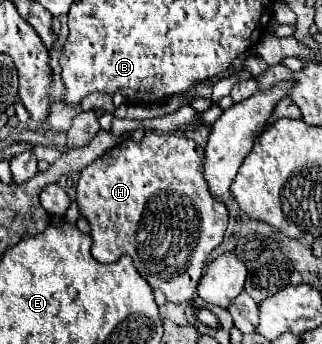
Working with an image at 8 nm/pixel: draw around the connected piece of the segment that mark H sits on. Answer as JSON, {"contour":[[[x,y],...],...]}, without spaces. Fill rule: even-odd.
{"contour":[[[147,129],[141,141],[125,139],[81,171],[75,201],[79,213],[91,225],[91,255],[99,263],[113,263],[125,253],[131,255],[137,273],[151,287],[161,289],[171,303],[193,299],[207,257],[215,247],[219,247],[227,229],[227,209],[211,197],[209,187],[205,185],[201,147],[185,135],[155,133]]]}

